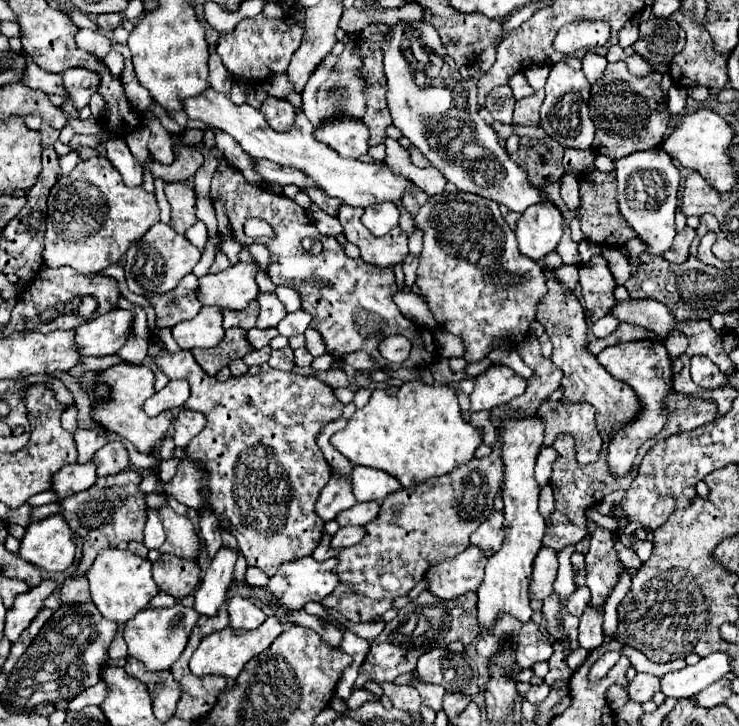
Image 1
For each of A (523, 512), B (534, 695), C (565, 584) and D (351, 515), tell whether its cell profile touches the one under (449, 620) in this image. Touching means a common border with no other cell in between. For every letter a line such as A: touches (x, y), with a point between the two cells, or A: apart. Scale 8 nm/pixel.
A: touches (477, 611)
B: apart
C: apart
D: apart

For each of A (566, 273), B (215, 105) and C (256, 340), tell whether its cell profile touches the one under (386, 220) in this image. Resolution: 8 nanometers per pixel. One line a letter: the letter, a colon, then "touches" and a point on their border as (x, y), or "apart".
A: apart
B: touches (378, 202)
C: apart

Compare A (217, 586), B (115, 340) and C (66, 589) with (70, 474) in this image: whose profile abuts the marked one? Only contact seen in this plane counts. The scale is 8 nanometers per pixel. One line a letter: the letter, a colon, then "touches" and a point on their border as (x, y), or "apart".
A: apart
B: apart
C: apart

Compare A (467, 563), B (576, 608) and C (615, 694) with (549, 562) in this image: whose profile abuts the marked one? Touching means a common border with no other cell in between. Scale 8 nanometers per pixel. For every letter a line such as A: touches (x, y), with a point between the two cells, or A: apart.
A: apart
B: apart
C: apart

